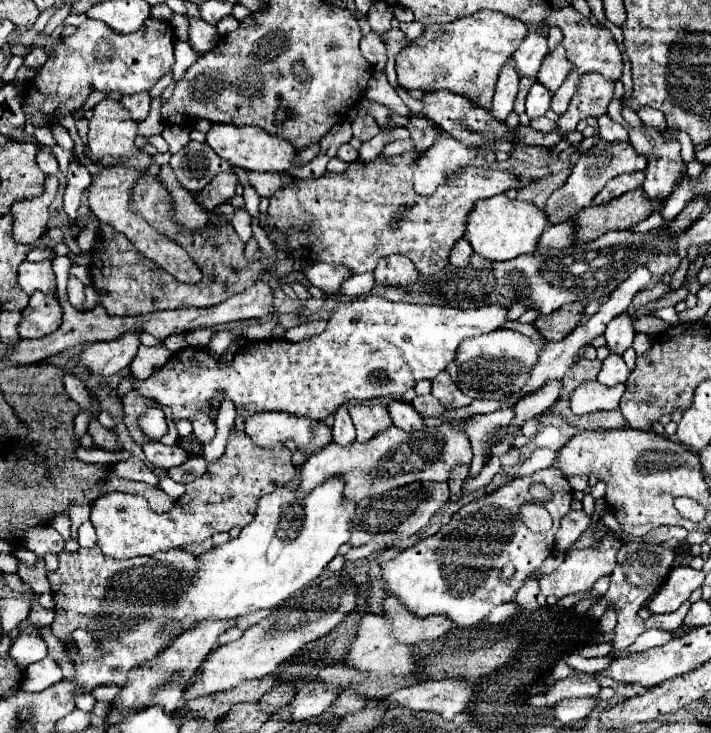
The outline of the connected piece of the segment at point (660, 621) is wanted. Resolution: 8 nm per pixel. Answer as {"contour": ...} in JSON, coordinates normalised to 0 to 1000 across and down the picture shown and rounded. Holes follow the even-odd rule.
{"contour":[[[879,741],[868,757],[868,774],[859,782],[859,798],[851,814],[834,825],[828,834],[831,839],[845,839],[851,828],[859,828],[868,834],[868,855],[865,855],[865,872],[862,872],[862,885],[879,885],[885,883],[896,866],[913,857],[928,858],[934,861],[952,861],[959,854],[961,844],[972,827],[969,819],[963,820],[955,831],[948,835],[918,840],[910,846],[902,844],[896,836],[902,828],[907,828],[907,820],[930,801],[935,787],[941,784],[941,776],[949,763],[949,746],[938,749],[932,744],[887,744]],[[941,853],[941,855],[938,855]]]}

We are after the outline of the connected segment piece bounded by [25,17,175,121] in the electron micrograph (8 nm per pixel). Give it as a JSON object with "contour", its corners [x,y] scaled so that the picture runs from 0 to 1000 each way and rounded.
{"contour":[[[218,23],[204,26],[204,31],[187,45],[165,45],[142,29],[120,26],[100,50],[83,56],[77,64],[77,80],[69,91],[58,91],[46,113],[35,116],[38,165],[44,165],[49,151],[72,157],[75,165],[91,154],[103,154],[120,141],[128,124],[165,124],[170,130],[210,124],[246,86],[243,56],[243,37]]]}

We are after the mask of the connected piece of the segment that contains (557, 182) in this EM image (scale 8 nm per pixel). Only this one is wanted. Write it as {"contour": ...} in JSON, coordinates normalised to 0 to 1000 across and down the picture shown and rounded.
{"contour":[[[792,231],[792,233],[786,233],[786,236],[778,236],[778,239],[764,241],[764,244],[747,247],[744,252],[738,252],[738,255],[730,258],[727,271],[733,271],[733,274],[747,274],[747,277],[752,277],[758,285],[767,285],[772,266],[775,266],[781,258],[786,258],[786,255],[795,252],[800,236],[803,236],[800,231]]]}

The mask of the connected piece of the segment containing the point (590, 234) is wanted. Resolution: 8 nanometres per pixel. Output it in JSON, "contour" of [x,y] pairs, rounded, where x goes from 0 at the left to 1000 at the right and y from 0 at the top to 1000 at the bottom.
{"contour":[[[902,255],[882,261],[857,277],[828,280],[809,296],[814,307],[812,329],[834,329],[865,312],[885,312],[910,299],[921,282],[924,271],[913,271]]]}

